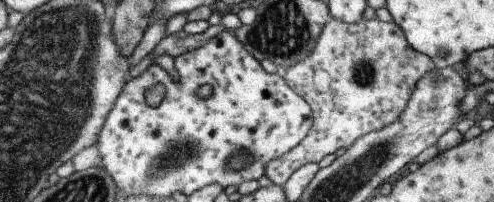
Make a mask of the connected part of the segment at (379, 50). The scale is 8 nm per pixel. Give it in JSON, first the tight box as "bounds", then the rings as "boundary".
{"bounds":[263,17,432,186],"boundary":[[[331,17],[310,55],[286,68],[283,76],[311,109],[311,126],[298,145],[268,163],[263,175],[282,186],[299,167],[317,164],[324,155],[346,149],[359,137],[396,121],[416,82],[432,68],[432,60],[408,45],[396,23],[375,18],[347,24]]]}

